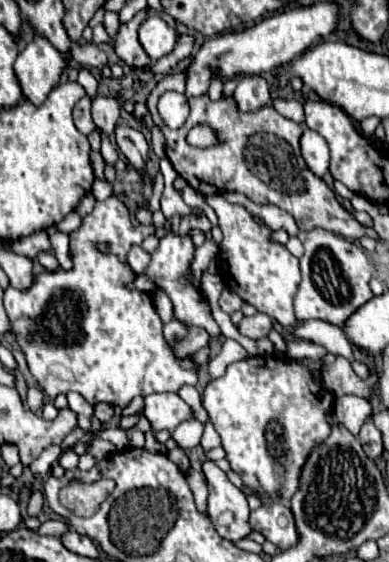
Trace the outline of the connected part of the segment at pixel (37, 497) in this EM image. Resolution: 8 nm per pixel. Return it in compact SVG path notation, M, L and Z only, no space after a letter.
M33 491L31 499L29 499L29 505L27 505L27 515L37 517L41 513L41 507L43 507L43 495L39 491Z

